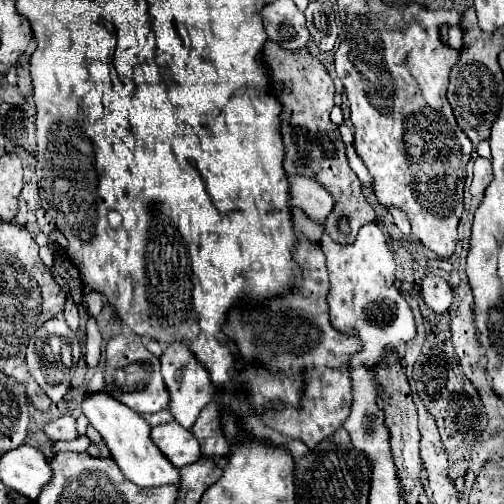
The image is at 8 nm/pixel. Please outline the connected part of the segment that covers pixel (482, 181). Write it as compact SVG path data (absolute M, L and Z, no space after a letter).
M476 158L476 162L474 162L474 178L472 178L472 186L470 186L472 196L480 200L490 182L492 182L492 164L490 164L490 160Z

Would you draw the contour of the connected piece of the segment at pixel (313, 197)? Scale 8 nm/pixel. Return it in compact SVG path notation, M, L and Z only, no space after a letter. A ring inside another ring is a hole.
M290 174L288 182L290 182L290 204L300 208L310 220L324 226L326 218L334 210L334 198L328 194L328 190L308 176Z

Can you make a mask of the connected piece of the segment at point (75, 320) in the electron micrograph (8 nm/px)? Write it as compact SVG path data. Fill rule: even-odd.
M66 300L66 308L64 308L64 318L66 318L66 324L76 332L78 326L80 326L80 316L78 316L78 306L74 300Z

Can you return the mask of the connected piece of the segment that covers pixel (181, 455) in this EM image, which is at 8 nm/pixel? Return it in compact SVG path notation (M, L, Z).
M168 422L152 428L152 442L164 452L164 456L176 466L182 468L186 464L194 464L202 458L200 444L194 434L182 428L178 422Z

